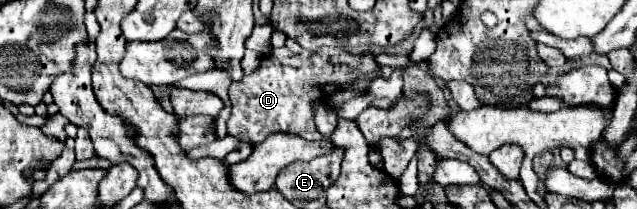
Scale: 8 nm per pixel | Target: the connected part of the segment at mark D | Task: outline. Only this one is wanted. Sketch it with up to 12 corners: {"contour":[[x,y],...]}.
{"contour":[[372,53],[262,57],[230,85],[228,135],[322,135],[314,107],[376,77]]}

